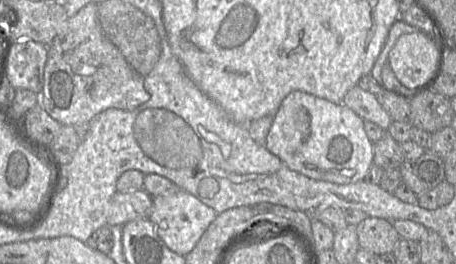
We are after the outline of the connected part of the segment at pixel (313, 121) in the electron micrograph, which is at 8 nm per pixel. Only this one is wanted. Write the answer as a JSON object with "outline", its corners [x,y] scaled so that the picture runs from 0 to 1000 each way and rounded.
{"outline":[[[658,341],[636,348],[614,394],[583,530],[583,561],[614,598],[638,644],[691,682],[737,697],[776,693],[796,682],[818,625],[818,545],[803,511],[792,451],[776,420],[750,390],[715,375]]]}

